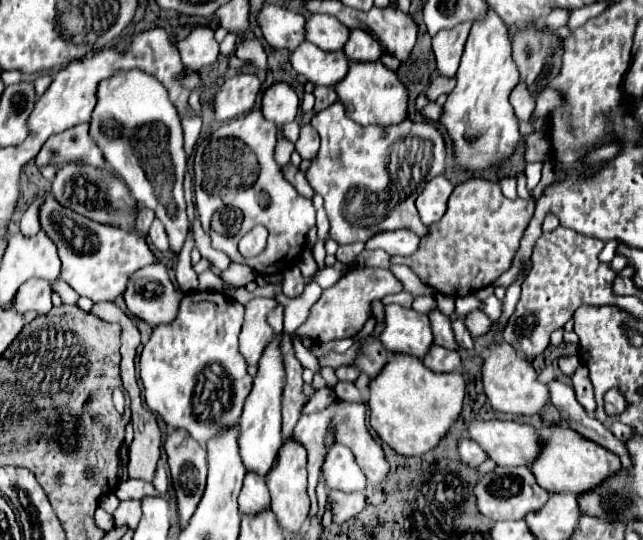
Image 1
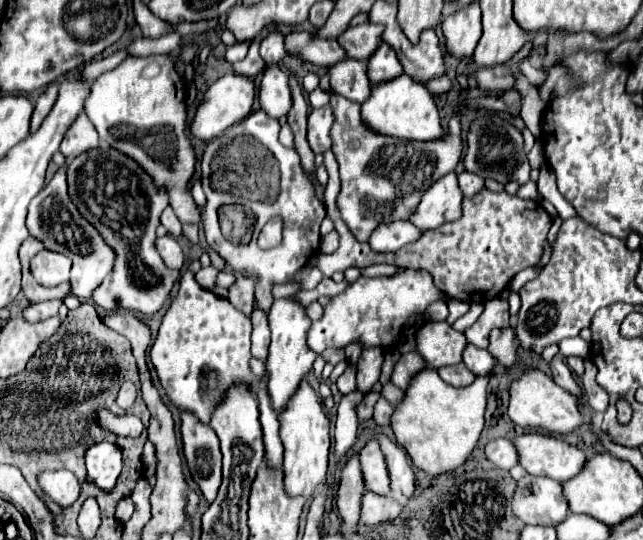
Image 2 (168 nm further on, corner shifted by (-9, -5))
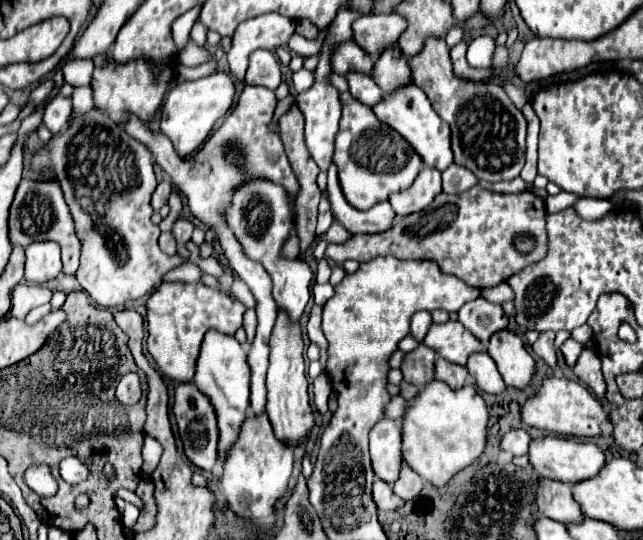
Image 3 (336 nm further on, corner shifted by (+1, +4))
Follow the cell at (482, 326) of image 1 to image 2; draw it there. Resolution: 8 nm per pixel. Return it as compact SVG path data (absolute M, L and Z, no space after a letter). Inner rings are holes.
M502 328L494 330L490 334L490 346L488 352L502 364L504 368L512 368L518 364L518 354L516 354L516 342L514 342L514 330L512 328Z

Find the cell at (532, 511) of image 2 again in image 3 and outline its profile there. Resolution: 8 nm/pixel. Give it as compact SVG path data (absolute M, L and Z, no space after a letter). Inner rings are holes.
M538 477L536 507L542 515L560 523L580 523L584 519L578 503L572 499L572 485Z

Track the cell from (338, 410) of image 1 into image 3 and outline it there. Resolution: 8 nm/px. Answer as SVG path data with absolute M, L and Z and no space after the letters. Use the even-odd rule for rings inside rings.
M402 463L398 481L392 485L392 489L396 491L396 495L402 497L402 499L412 499L414 495L420 493L422 487L424 487L424 479L416 471L412 471L408 463Z

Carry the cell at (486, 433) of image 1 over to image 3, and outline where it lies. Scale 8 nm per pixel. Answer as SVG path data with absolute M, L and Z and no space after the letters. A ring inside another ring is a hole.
M556 435L532 439L530 447L528 447L528 457L530 457L530 465L542 477L558 479L564 483L576 483L576 481L588 479L588 477L596 475L606 463L604 453L594 443L582 443L582 441L574 441L568 437L556 437Z

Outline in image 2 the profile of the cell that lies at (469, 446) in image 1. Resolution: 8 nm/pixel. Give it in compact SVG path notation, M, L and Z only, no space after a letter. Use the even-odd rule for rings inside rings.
M500 438L500 440L492 440L486 446L486 456L490 462L494 462L498 468L502 470L510 470L512 466L518 464L518 452L512 440L508 438Z

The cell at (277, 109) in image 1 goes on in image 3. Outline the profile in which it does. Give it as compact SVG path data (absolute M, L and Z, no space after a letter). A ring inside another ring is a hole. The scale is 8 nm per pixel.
M256 49L250 55L250 67L246 71L246 85L262 85L270 91L276 91L280 79L280 63L272 51Z

